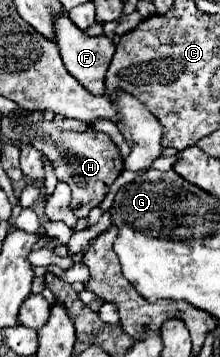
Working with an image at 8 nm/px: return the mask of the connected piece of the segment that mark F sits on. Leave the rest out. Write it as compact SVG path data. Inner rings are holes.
M60 16L56 20L56 44L60 48L60 56L66 64L66 70L90 92L96 96L104 96L104 76L110 66L110 60L114 56L114 42L108 36L88 36L86 32L80 32L74 22L70 22L68 16Z

